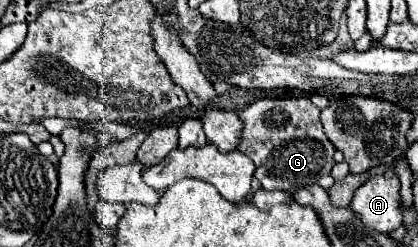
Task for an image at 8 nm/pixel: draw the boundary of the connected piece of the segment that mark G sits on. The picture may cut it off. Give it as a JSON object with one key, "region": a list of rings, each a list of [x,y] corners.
{"region":[[[261,98],[237,112],[245,122],[239,150],[255,162],[255,178],[265,190],[297,190],[311,186],[333,168],[335,146],[325,138],[319,108],[307,98]]]}

